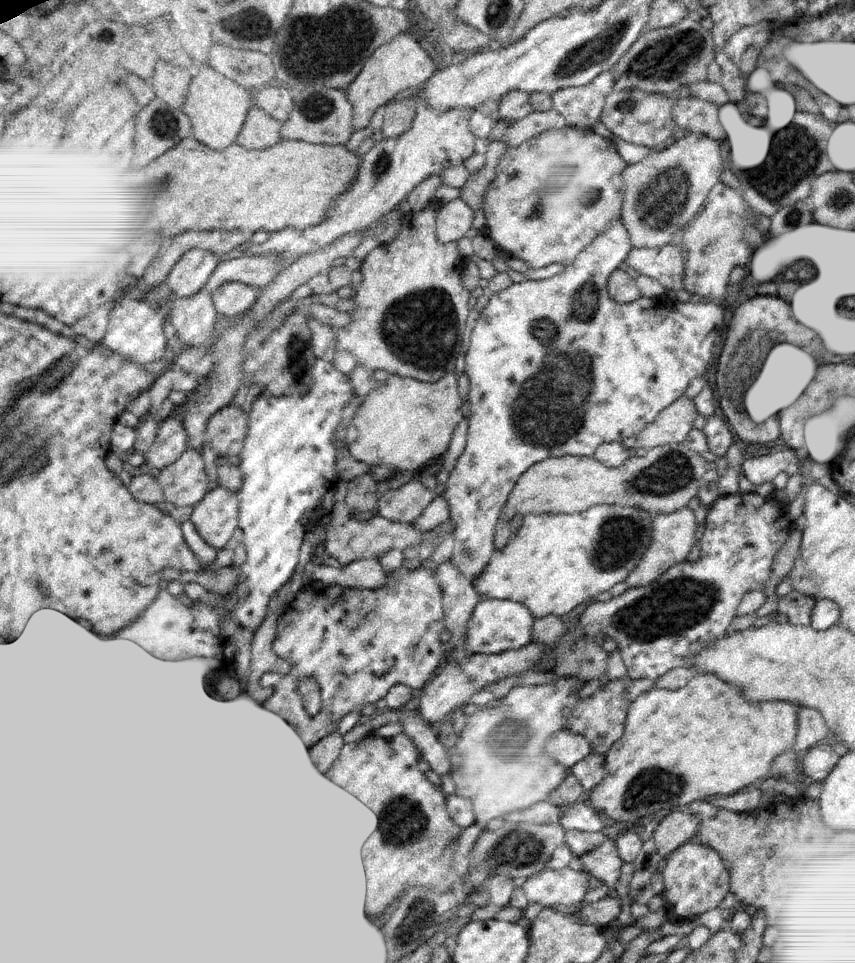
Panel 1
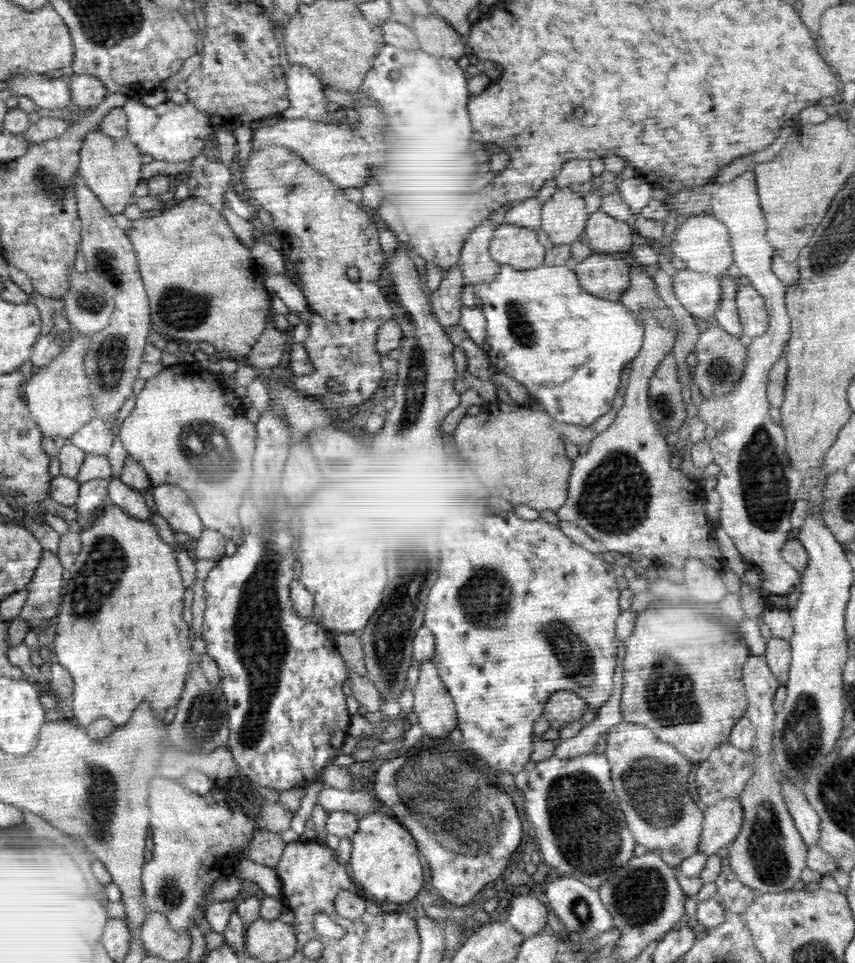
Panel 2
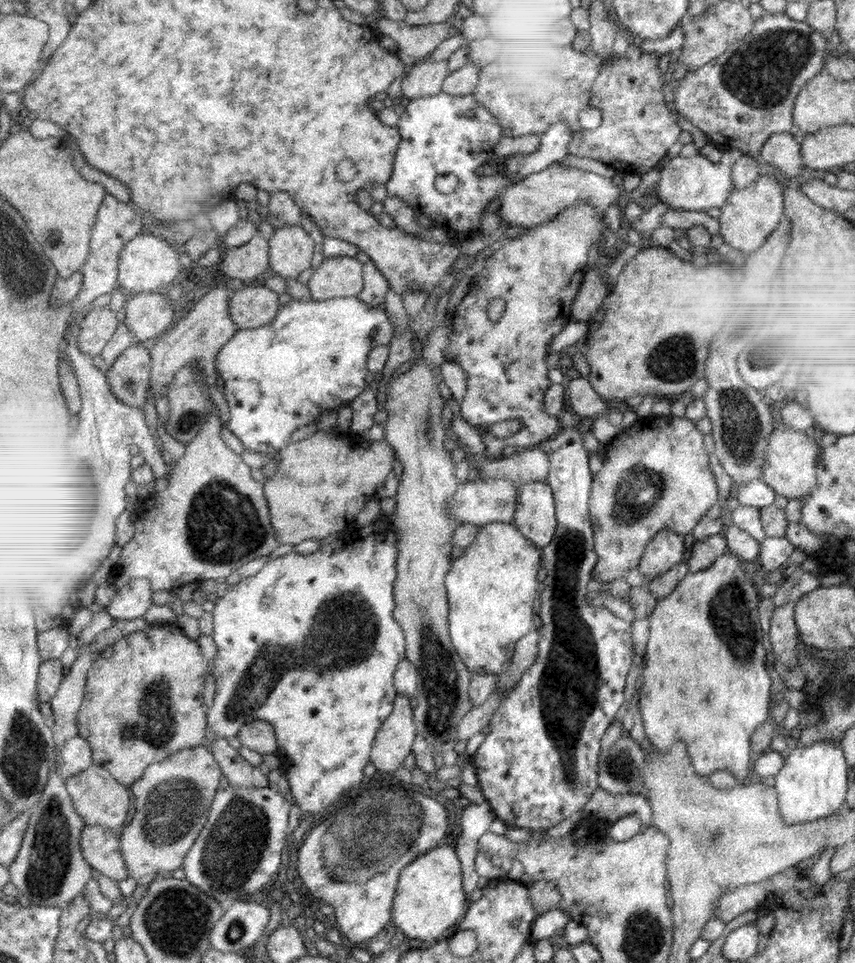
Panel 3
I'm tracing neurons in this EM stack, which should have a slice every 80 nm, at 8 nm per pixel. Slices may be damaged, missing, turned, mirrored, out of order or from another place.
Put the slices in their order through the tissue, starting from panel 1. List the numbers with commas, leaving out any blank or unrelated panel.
1, 3, 2

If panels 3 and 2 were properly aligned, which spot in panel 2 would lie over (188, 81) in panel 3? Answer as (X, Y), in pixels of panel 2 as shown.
(678, 60)

